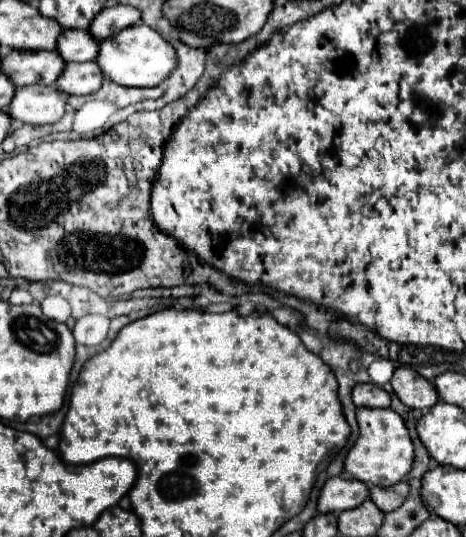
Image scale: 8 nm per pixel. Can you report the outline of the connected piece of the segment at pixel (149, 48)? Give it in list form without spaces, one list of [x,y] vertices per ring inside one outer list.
[[[140,22],[136,26],[128,26],[120,30],[116,36],[108,40],[102,40],[98,64],[102,66],[106,78],[110,78],[112,82],[122,86],[144,88],[144,86],[158,86],[160,82],[164,82],[170,76],[170,72],[176,68],[178,58],[170,42],[166,42],[154,28]]]

